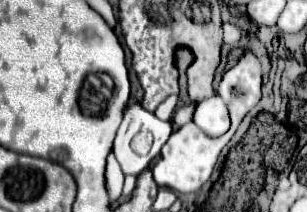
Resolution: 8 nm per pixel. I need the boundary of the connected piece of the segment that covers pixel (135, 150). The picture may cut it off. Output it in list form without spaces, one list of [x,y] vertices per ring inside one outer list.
[[[133,104],[125,110],[125,116],[123,116],[123,122],[117,130],[117,136],[115,136],[115,144],[113,144],[113,152],[117,156],[117,162],[121,164],[121,170],[123,174],[133,174],[137,176],[139,172],[143,172],[151,160],[159,154],[161,146],[167,142],[167,138],[171,136],[173,132],[173,126],[171,122],[165,122],[165,120],[159,120],[155,114],[147,112],[145,108],[141,108],[141,104]]]

